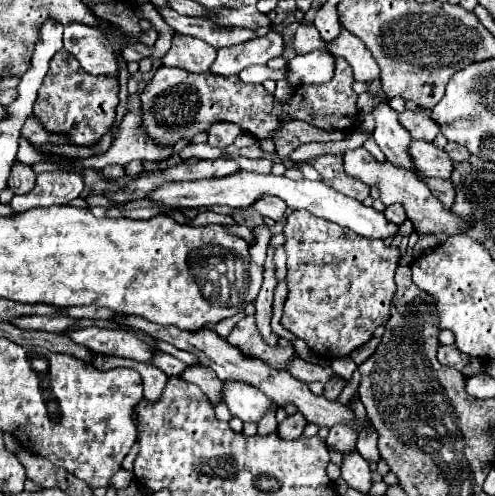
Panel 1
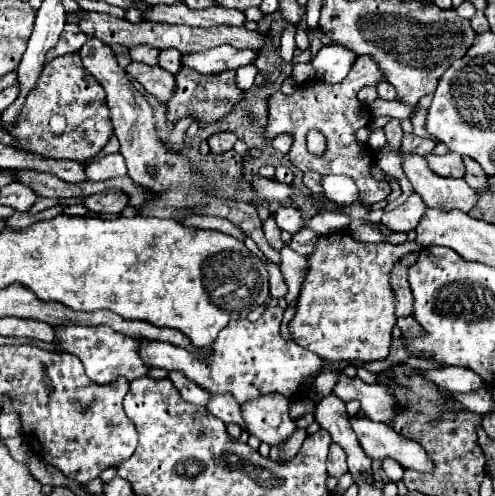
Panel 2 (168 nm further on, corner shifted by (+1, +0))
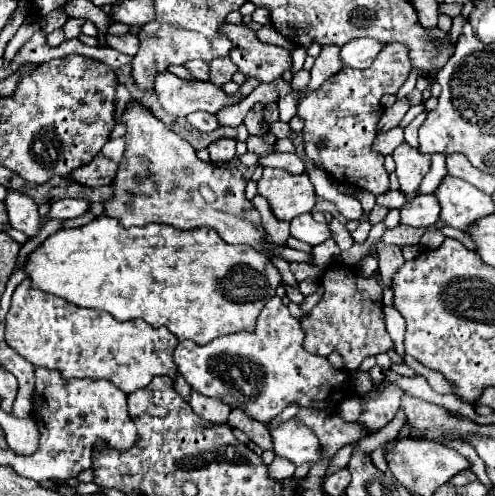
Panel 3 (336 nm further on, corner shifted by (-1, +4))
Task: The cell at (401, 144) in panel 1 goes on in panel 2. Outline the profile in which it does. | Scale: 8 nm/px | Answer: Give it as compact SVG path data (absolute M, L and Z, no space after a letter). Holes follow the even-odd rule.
M396 152L402 162L402 170L408 176L414 192L422 196L426 206L436 210L462 210L470 212L476 204L476 190L472 190L462 178L444 178L434 174L426 160L418 154Z

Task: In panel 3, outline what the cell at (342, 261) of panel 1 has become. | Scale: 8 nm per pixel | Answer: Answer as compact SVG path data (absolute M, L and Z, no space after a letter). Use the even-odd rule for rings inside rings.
M332 262L320 278L320 284L324 286L324 296L302 320L306 332L304 348L308 352L328 356L338 350L344 358L346 370L358 370L364 358L394 348L384 326L382 288L374 276L362 278L354 272L354 268L344 266L342 262Z

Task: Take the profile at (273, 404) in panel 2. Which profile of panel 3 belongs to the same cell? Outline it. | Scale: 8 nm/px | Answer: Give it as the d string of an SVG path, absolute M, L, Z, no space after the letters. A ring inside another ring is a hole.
M294 418L280 424L270 434L272 434L272 440L274 440L276 454L288 458L296 466L300 466L300 464L312 466L320 458L324 458L322 444L316 438L316 434Z

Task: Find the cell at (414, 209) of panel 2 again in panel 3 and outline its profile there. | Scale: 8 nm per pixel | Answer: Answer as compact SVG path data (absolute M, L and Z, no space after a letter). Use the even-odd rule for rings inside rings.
M420 194L404 204L400 210L400 224L408 226L432 226L440 216L440 204L434 194Z

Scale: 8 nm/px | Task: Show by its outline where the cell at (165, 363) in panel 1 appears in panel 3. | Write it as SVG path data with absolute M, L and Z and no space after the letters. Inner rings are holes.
M192 392L192 398L190 398L190 406L192 410L204 418L206 422L216 422L216 424L226 424L228 422L228 414L230 414L230 406L226 406L224 402L216 400L216 398L208 398L208 396L202 396L198 392Z

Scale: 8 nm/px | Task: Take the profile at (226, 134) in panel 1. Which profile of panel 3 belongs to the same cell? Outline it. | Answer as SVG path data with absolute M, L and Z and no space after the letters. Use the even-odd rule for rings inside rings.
M222 138L222 140L216 140L208 146L208 152L210 152L210 160L212 162L230 162L234 156L236 156L236 140L230 140L230 138Z

